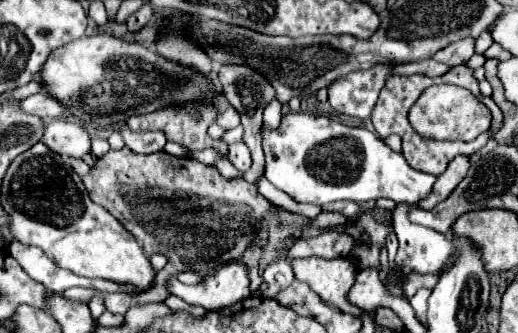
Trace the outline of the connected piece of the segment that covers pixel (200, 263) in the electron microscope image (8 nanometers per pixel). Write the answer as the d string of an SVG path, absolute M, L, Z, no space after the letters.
M130 148L110 150L106 156L98 158L88 176L84 176L86 190L90 192L92 202L106 208L116 220L124 224L124 228L136 236L146 254L162 252L168 258L168 276L178 276L180 272L200 272L208 274L222 264L238 260L248 246L252 246L256 238L256 230L270 216L278 216L280 226L306 226L316 230L334 230L338 224L348 224L350 218L340 216L340 212L320 212L316 218L304 218L282 210L268 202L256 188L242 178L226 180L214 166L206 166L194 158L178 158L166 152L152 154L136 154Z

